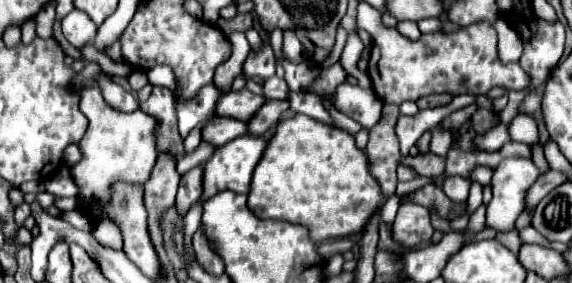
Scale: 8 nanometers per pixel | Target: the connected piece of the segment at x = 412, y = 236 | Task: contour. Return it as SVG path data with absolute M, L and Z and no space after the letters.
M412 202L402 203L392 226L392 234L394 240L406 248L418 244L420 240L430 240L434 234L430 210Z

